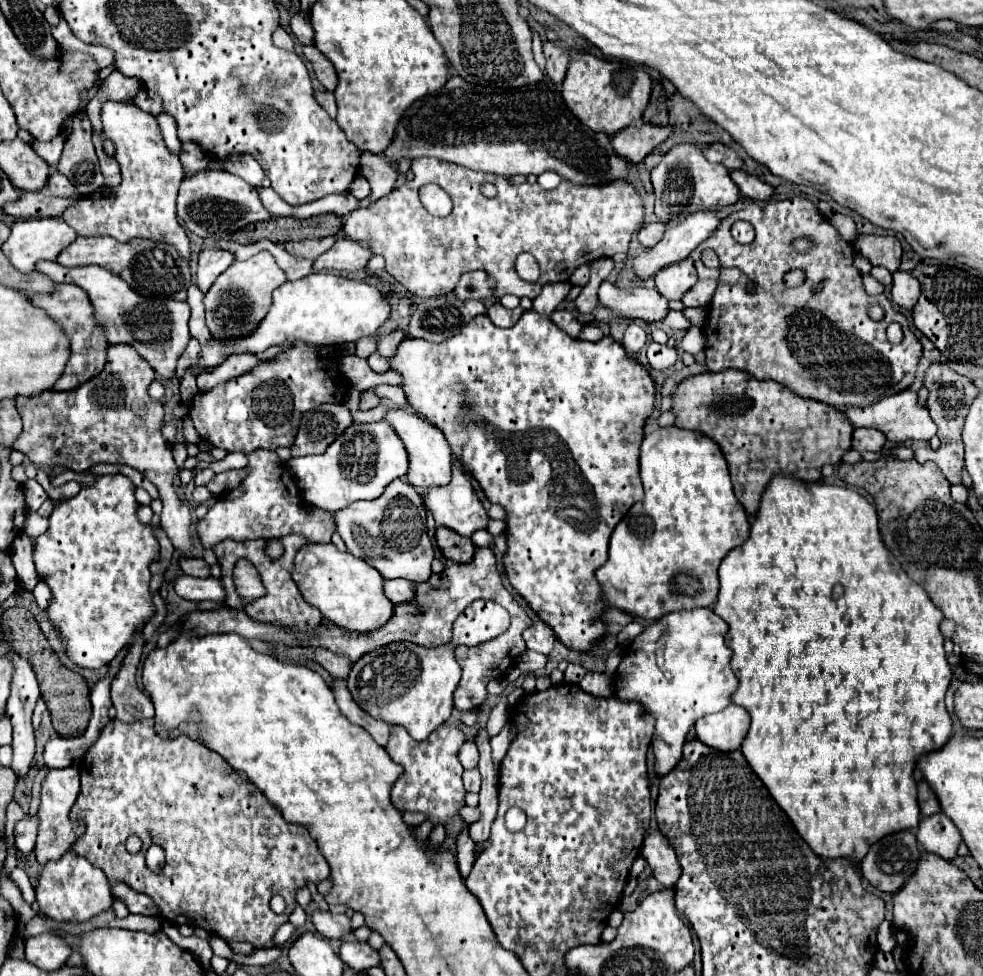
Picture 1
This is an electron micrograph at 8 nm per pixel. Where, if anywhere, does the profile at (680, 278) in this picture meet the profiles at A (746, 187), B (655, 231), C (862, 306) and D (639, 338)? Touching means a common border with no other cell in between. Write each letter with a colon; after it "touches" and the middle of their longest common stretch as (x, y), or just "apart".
A: apart
B: apart
C: touches (695, 267)
D: apart

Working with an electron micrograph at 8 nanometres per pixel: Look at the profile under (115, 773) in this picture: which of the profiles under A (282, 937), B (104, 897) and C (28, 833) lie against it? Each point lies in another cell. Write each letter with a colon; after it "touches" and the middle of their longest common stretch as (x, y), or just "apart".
A: touches (277, 930)
B: touches (92, 864)
C: apart

